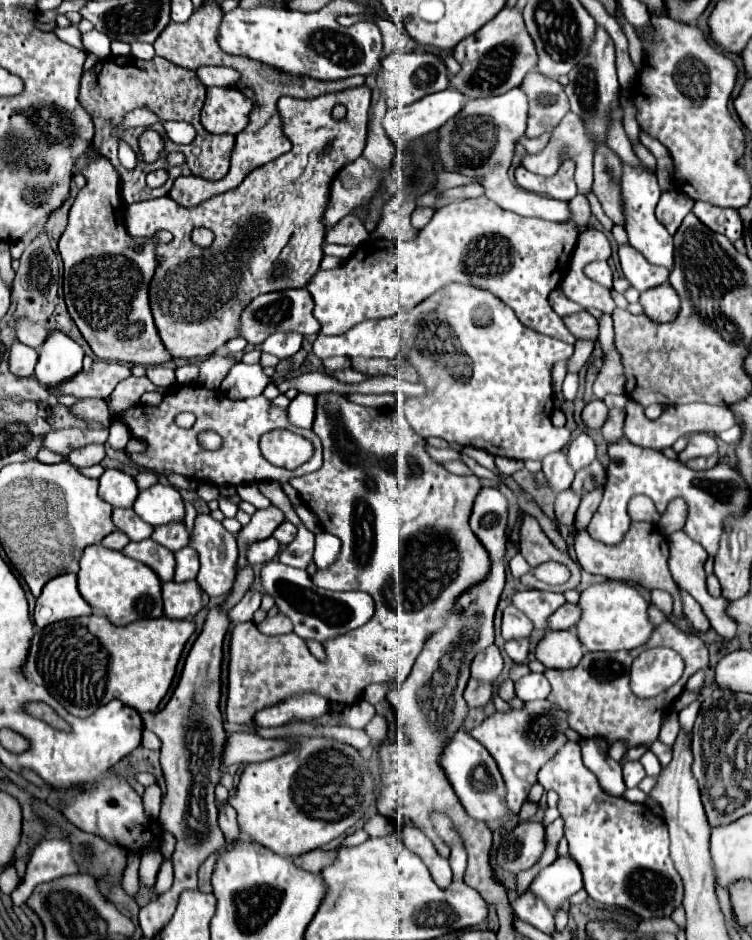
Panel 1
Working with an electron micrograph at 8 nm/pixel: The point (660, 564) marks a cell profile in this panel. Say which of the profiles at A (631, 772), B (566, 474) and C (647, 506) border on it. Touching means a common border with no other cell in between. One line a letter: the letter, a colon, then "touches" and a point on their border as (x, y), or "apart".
A: apart
B: apart
C: touches (644, 521)

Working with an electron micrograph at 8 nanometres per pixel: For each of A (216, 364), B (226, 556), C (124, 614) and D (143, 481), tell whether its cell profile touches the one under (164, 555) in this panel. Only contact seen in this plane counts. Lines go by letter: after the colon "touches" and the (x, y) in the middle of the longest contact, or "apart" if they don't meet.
A: apart
B: apart
C: touches (142, 563)
D: apart

